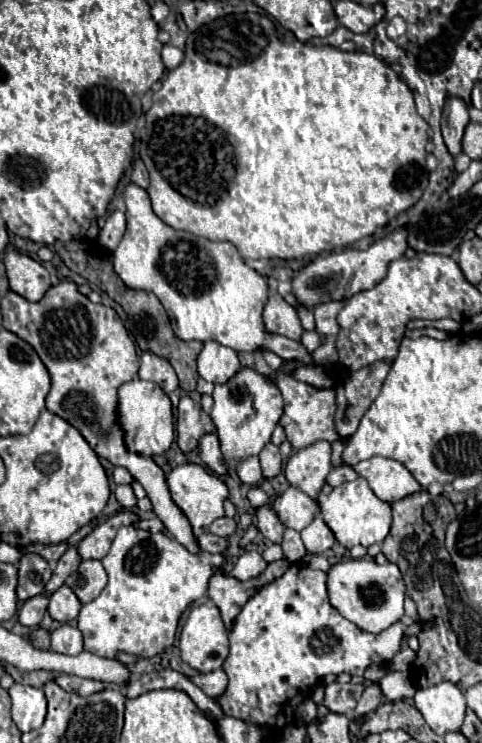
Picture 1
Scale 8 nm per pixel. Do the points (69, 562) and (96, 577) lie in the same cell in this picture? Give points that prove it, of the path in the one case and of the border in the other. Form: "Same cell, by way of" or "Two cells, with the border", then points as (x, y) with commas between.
Two cells, with the border (65, 584), (67, 577), (69, 577), (71, 573), (74, 573), (79, 568), (79, 565), (81, 564), (82, 560)

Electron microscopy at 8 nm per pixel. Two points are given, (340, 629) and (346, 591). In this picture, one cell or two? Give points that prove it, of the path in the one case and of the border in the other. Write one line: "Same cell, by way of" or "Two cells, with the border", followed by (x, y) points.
Two cells, with the border (326, 574), (326, 588), (330, 604), (346, 620), (357, 625), (359, 629), (363, 629), (367, 633), (382, 634), (391, 625), (397, 623), (397, 621)

